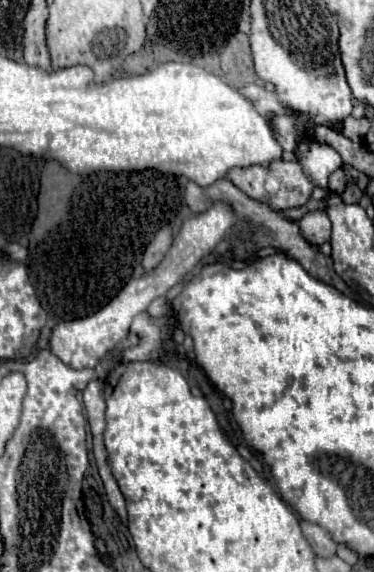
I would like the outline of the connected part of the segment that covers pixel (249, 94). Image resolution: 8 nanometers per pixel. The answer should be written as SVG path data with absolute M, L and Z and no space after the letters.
M246 85L246 87L240 87L238 89L248 101L252 101L254 109L258 113L274 113L274 115L294 115L292 111L286 111L274 93L268 93L264 87L258 87L258 85Z

